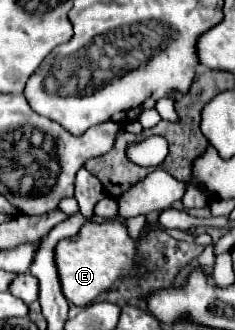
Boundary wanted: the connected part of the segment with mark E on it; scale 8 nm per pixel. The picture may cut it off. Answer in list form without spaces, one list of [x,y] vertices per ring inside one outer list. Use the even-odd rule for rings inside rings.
[[[119,220],[109,222],[85,222],[81,230],[65,238],[55,248],[55,262],[61,278],[61,288],[67,300],[77,306],[91,304],[99,294],[109,292],[115,282],[123,278],[143,278],[147,268],[139,264],[139,250],[135,248],[135,240],[127,232],[127,224]]]

